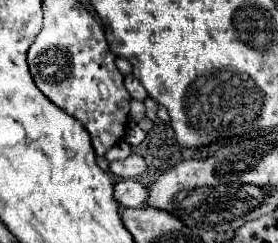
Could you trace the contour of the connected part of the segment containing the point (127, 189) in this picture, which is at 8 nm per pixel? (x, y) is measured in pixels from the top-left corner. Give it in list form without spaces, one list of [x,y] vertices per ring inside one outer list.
[[[119,180],[115,184],[115,200],[123,208],[143,208],[147,206],[147,186],[135,180]]]

